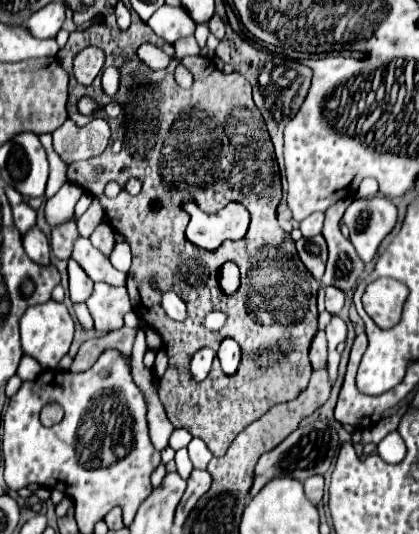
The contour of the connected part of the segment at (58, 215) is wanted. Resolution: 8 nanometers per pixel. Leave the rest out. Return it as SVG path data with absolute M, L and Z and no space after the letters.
M66 183L52 199L46 201L44 213L46 213L46 221L50 227L58 227L66 221L70 221L70 215L74 215L74 207L78 203L78 199L82 197L82 189L78 185Z

